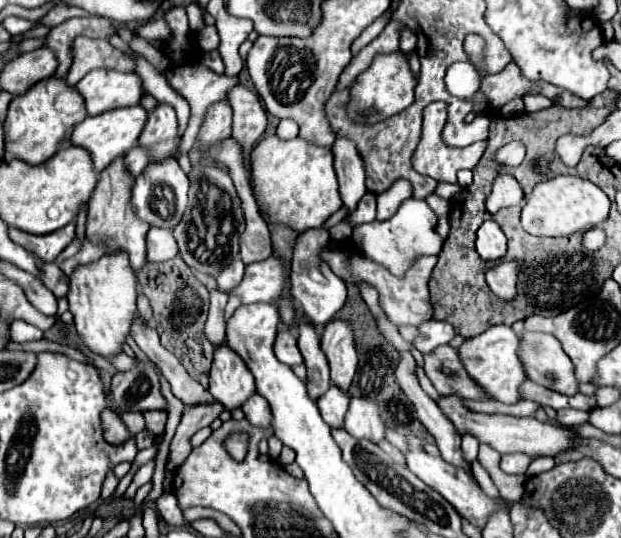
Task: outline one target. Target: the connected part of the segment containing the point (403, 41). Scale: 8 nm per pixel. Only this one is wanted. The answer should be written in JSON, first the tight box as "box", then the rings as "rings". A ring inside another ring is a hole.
{"box":[400,29,417,52],"rings":[[[404,29],[400,34],[400,50],[403,52],[413,51],[417,44],[417,36],[409,29]]]}

